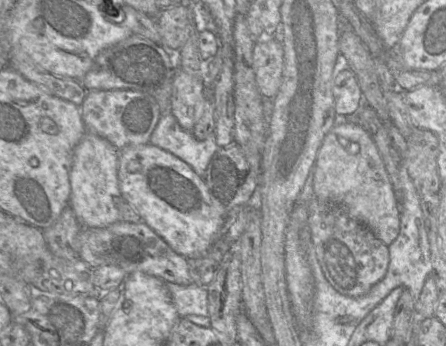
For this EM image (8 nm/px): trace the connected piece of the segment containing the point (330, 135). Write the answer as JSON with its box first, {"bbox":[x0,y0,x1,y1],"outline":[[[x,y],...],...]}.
{"bbox":[313,123,399,246],"outline":[[[342,123],[326,134],[313,166],[313,190],[320,201],[343,207],[385,245],[389,246],[399,235],[399,203],[378,148],[362,126]]]}

